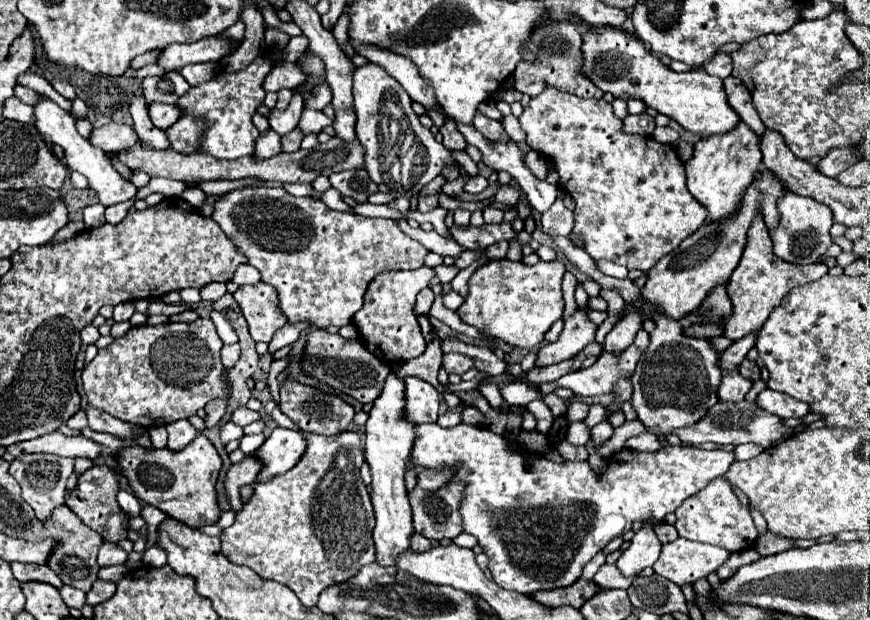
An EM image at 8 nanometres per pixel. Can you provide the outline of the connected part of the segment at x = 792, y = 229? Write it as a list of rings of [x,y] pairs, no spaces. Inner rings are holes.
[[[787,189],[783,191],[781,199],[777,201],[777,209],[779,209],[779,221],[777,221],[777,227],[771,231],[775,255],[789,263],[819,261],[825,255],[825,251],[829,249],[829,245],[833,243],[831,235],[829,235],[829,229],[833,225],[831,209],[811,197],[801,197]]]

